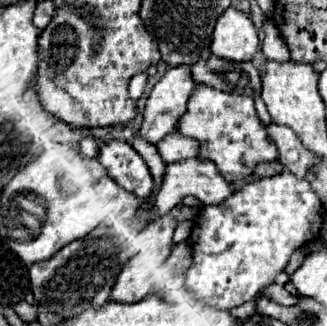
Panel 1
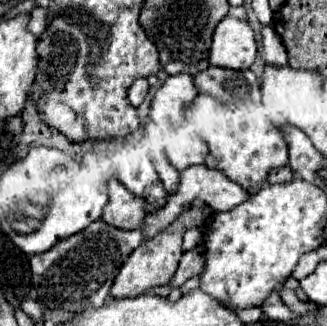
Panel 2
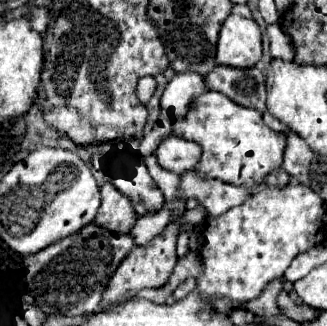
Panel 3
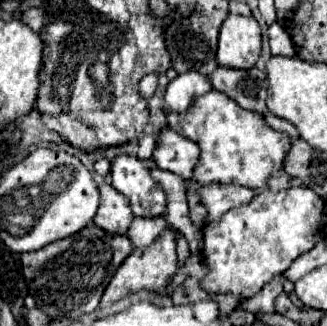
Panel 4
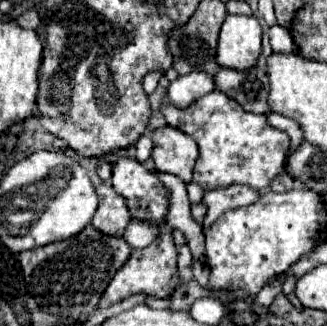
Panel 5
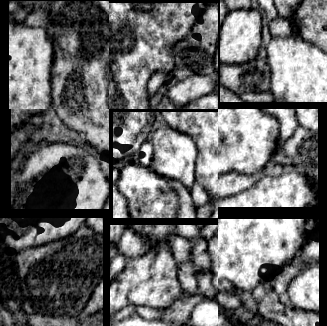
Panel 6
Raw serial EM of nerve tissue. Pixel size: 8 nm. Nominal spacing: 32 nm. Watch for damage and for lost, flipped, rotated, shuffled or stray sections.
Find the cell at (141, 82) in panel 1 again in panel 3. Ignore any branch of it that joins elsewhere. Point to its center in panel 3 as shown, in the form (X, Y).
(147, 86)

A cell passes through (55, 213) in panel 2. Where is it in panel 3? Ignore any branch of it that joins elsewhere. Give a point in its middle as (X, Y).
(50, 196)

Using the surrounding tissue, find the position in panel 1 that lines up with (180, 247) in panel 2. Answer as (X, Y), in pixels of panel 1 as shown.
(169, 243)

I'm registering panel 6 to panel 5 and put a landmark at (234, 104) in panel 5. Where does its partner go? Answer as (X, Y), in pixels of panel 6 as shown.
(231, 95)

